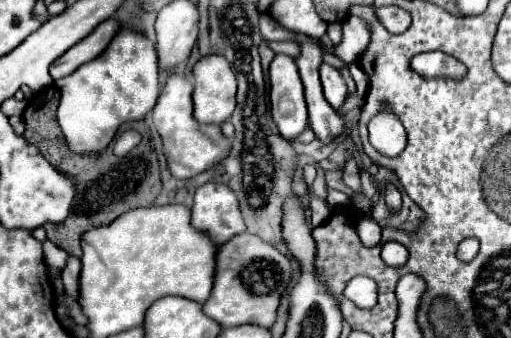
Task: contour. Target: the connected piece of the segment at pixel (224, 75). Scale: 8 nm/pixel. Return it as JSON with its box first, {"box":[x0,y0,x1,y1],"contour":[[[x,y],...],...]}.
{"box":[192,53,236,123],"contour":[[[208,53],[192,67],[194,77],[194,117],[200,123],[224,123],[236,107],[236,77],[230,63],[216,53]]]}

